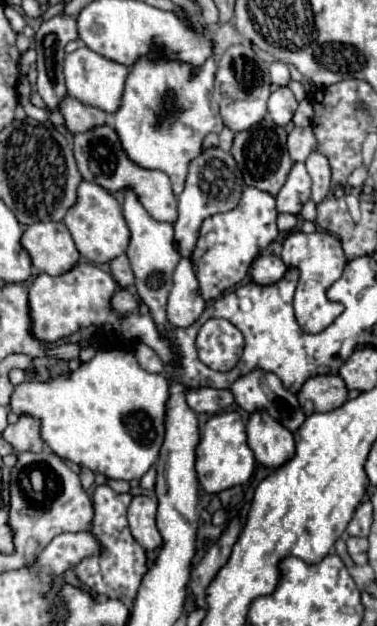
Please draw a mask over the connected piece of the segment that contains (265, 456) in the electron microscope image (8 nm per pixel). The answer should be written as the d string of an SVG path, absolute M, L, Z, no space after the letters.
M262 411L250 415L246 433L248 433L248 445L254 451L256 461L266 469L282 467L282 463L286 463L286 459L294 455L292 433Z

